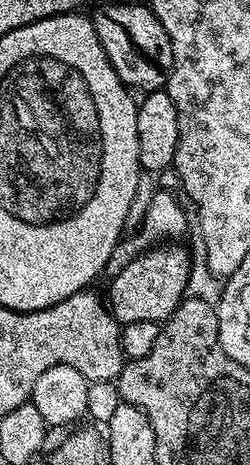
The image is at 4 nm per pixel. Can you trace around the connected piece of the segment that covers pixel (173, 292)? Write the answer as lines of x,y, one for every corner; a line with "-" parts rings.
160,243
148,249
146,253
140,253
137,259
133,259
133,263
129,263
129,267
125,267
125,271
110,278
109,308
112,318
118,321
120,326
150,321
162,323
173,315
173,311
185,299
185,294
188,292
187,284
191,281
191,257
187,254
186,247
179,244
183,243

